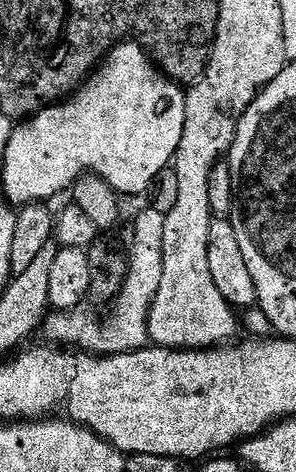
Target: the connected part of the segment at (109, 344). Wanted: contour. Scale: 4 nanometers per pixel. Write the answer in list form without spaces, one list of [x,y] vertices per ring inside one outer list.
[[[146,208],[138,218],[138,223],[132,226],[134,235],[134,253],[130,255],[130,274],[123,284],[118,297],[114,299],[109,307],[110,315],[101,322],[92,311],[87,308],[77,310],[64,310],[61,312],[47,313],[44,319],[44,331],[46,330],[45,341],[50,344],[57,344],[62,348],[73,348],[79,352],[105,356],[108,354],[127,354],[133,350],[141,350],[150,342],[150,329],[148,328],[148,316],[150,305],[154,303],[154,293],[160,288],[160,276],[164,272],[164,224],[166,216],[151,208]]]

